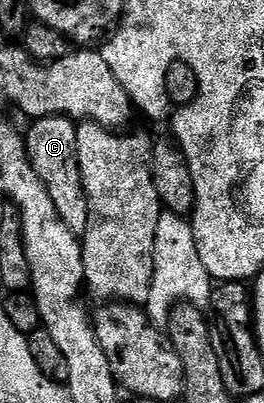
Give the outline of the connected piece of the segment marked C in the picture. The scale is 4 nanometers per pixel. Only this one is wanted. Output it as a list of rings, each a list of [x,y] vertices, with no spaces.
[[[51,115],[45,119],[37,119],[31,124],[32,128],[27,128],[26,138],[28,141],[28,156],[30,161],[34,165],[34,173],[38,173],[38,177],[42,177],[42,185],[46,185],[46,193],[50,193],[51,199],[54,200],[54,209],[58,209],[58,217],[62,217],[62,221],[66,221],[66,225],[70,225],[70,229],[77,237],[83,236],[86,229],[86,221],[88,220],[88,198],[84,192],[84,186],[82,185],[82,173],[80,172],[80,166],[78,165],[78,133],[76,132],[77,124],[73,120],[69,119],[66,115]]]

